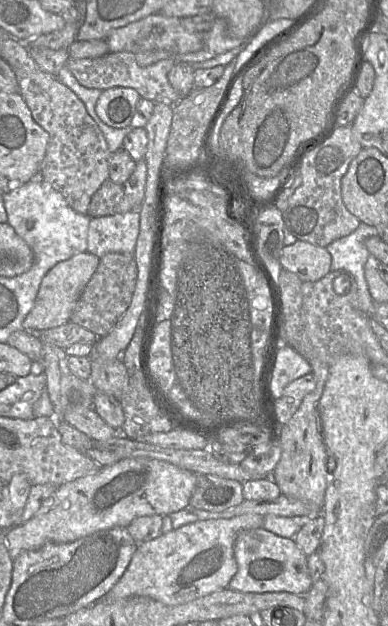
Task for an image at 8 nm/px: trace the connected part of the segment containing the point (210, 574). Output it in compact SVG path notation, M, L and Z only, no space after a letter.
M247 513L228 519L198 519L138 545L115 586L102 599L119 601L148 597L166 605L181 605L228 587L237 572L234 543L242 530L262 528L264 516Z

